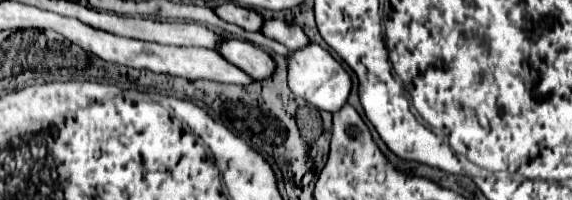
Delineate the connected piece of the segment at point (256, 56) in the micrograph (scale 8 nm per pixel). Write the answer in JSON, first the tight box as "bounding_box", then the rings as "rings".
{"bounding_box":[219,39,277,81],"rings":[[[227,39],[223,47],[219,49],[219,53],[257,81],[269,79],[277,67],[277,63],[267,51],[263,51],[261,47],[253,43],[239,41],[239,39]]]}

